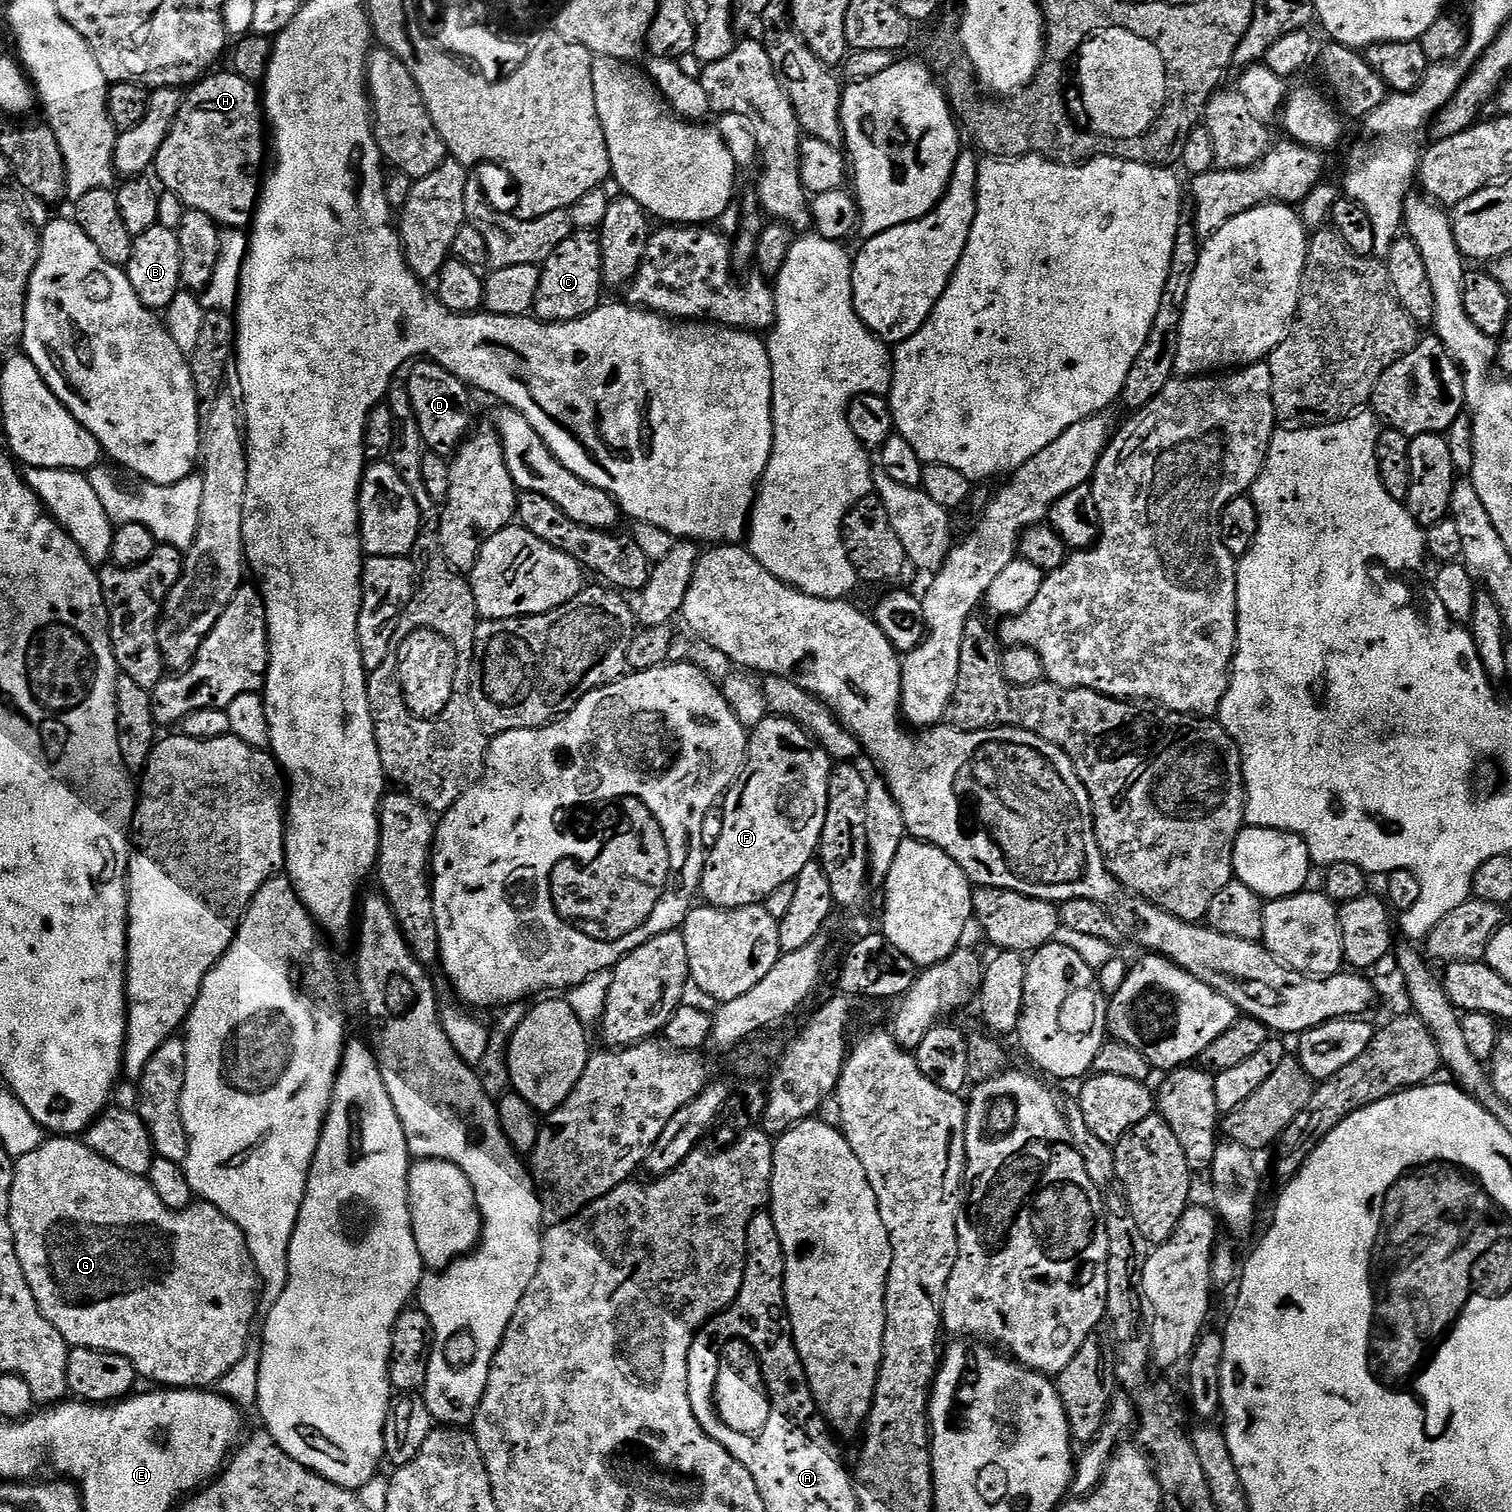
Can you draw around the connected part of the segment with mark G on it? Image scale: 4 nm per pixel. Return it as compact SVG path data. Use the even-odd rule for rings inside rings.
M48 1138L42 1146L38 1146L38 1150L30 1150L30 1154L15 1161L8 1221L12 1231L12 1245L33 1302L46 1318L46 1322L50 1322L50 1326L54 1326L54 1330L58 1330L60 1337L72 1348L89 1348L95 1352L118 1354L132 1363L137 1377L144 1379L145 1376L156 1383L153 1385L163 1386L168 1390L211 1389L219 1385L220 1379L249 1355L248 1335L252 1332L252 1319L256 1316L256 1304L258 1305L256 1266L248 1253L243 1232L231 1224L213 1204L196 1202L184 1212L171 1212L158 1202L158 1196L149 1187L145 1177L118 1170L118 1166L94 1154L79 1139Z

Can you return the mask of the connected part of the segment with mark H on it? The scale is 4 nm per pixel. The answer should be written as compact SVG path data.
M233 70L215 72L205 75L187 89L188 96L186 92L181 99L180 109L156 154L154 173L160 179L159 187L173 192L177 196L175 199L187 211L206 214L213 224L224 230L247 229L251 225L262 187L260 163L264 160L266 117L255 83L244 80Z

